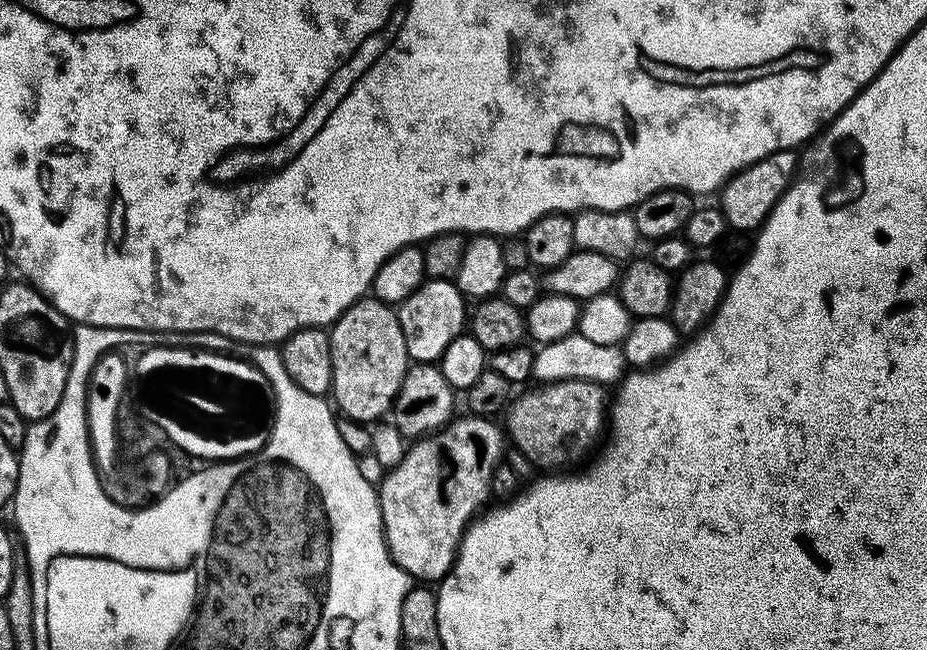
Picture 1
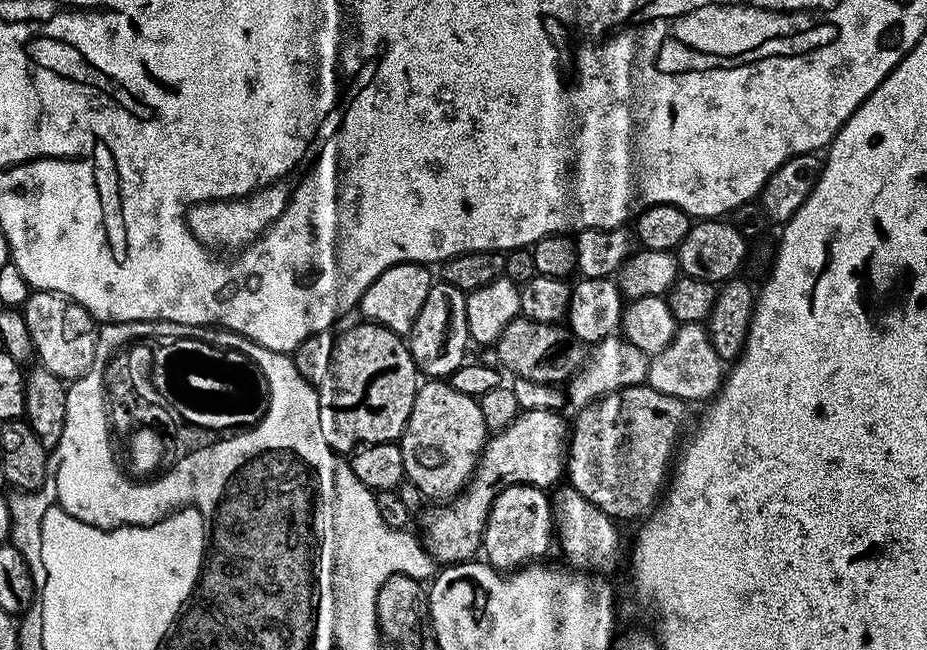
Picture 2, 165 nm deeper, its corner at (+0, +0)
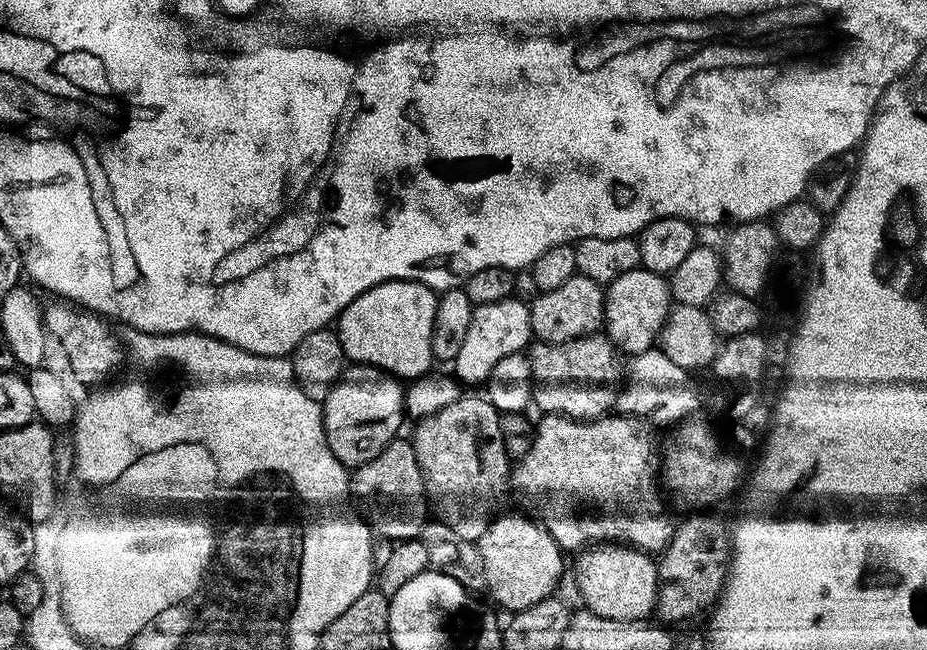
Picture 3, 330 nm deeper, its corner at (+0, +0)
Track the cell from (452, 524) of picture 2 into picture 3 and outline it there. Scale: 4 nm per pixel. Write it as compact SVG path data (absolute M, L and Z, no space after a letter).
M547 414L541 415L539 418L541 420L537 419L534 424L530 448L526 450L526 454L521 460L515 461L514 467L511 469L510 484L536 507L535 515L544 525L544 529L552 535L556 545L568 554L575 553L593 542L619 542L649 554L663 552L672 537L674 524L673 521L668 521L668 516L664 513L666 496L662 491L662 456L658 451L658 440L652 437L651 430L653 431L653 429L637 417L619 414L605 414L599 420L572 420L568 416L549 416Z

